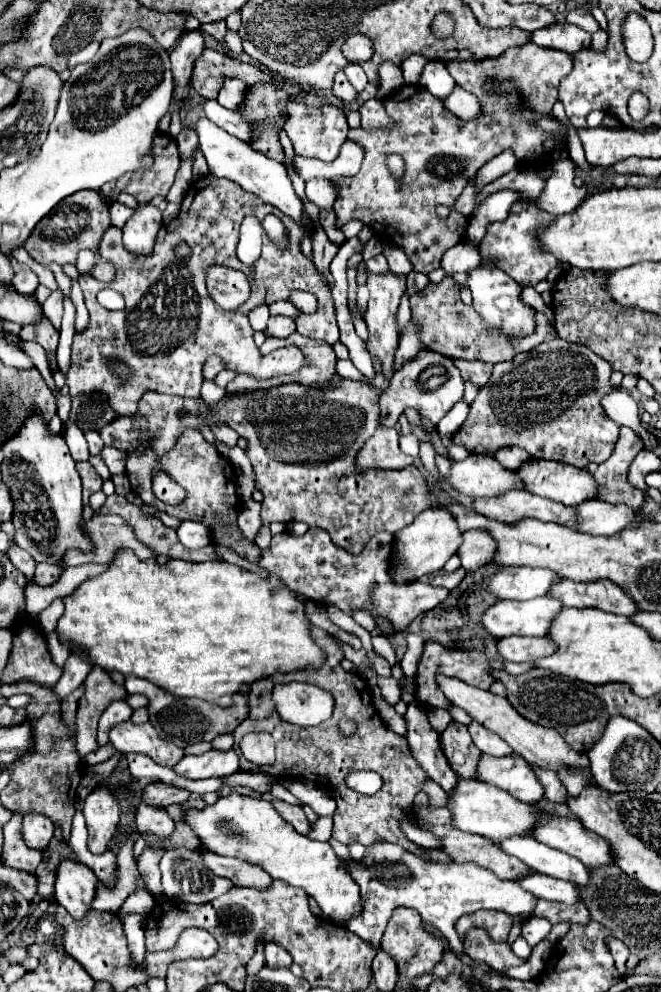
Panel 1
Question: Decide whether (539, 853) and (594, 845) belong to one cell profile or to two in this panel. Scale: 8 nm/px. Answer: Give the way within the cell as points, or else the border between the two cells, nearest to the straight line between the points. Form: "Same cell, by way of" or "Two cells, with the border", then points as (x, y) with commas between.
Two cells, with the border (531, 835), (535, 840), (577, 858), (577, 860), (580, 860), (590, 869)

